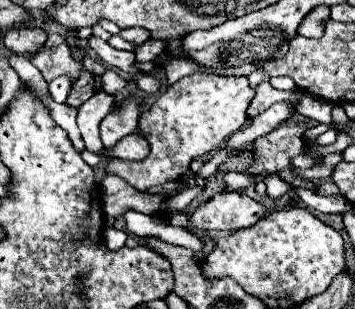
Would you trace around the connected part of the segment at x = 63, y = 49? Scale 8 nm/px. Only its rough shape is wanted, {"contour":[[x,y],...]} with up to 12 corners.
{"contour":[[68,44],[44,48],[32,64],[50,82],[60,74],[80,76]]}

